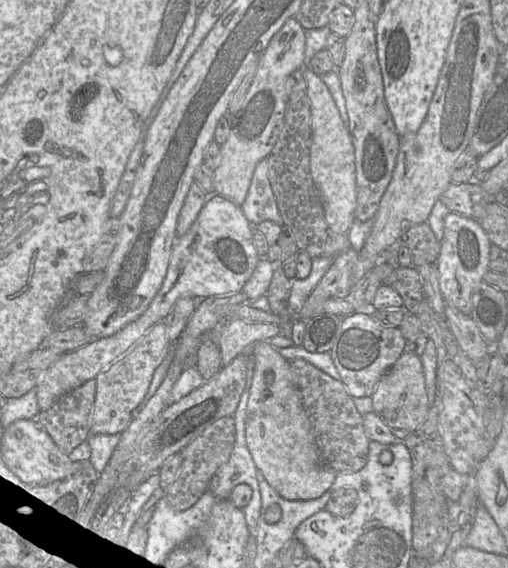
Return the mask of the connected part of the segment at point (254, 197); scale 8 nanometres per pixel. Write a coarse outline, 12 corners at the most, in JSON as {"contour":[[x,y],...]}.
{"contour":[[256,165],[241,209],[251,224],[285,226],[269,181]]}

